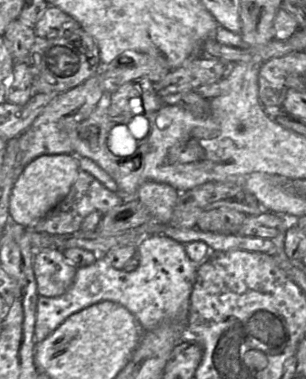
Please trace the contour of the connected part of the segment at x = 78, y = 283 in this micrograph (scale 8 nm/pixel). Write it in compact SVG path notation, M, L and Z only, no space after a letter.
M162 234L144 237L136 245L138 266L131 272L116 269L103 258L93 264L77 268L71 286L57 297L38 297L34 344L41 342L69 316L102 301L112 301L127 308L140 322L145 331L151 331L164 321L185 322L188 329L190 295L196 280L199 264L193 262L185 251L185 244Z

